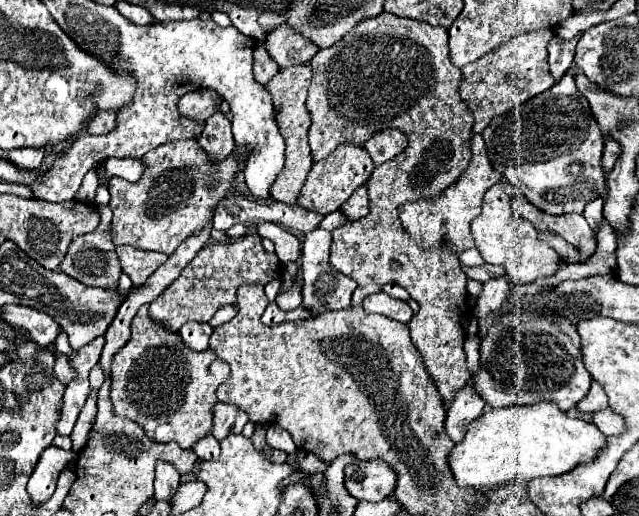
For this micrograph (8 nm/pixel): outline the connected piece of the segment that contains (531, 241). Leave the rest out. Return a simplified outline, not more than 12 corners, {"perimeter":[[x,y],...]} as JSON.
{"perimeter":[[505,183],[471,223],[485,263],[513,285],[549,277],[561,257],[537,229],[513,219]]}

